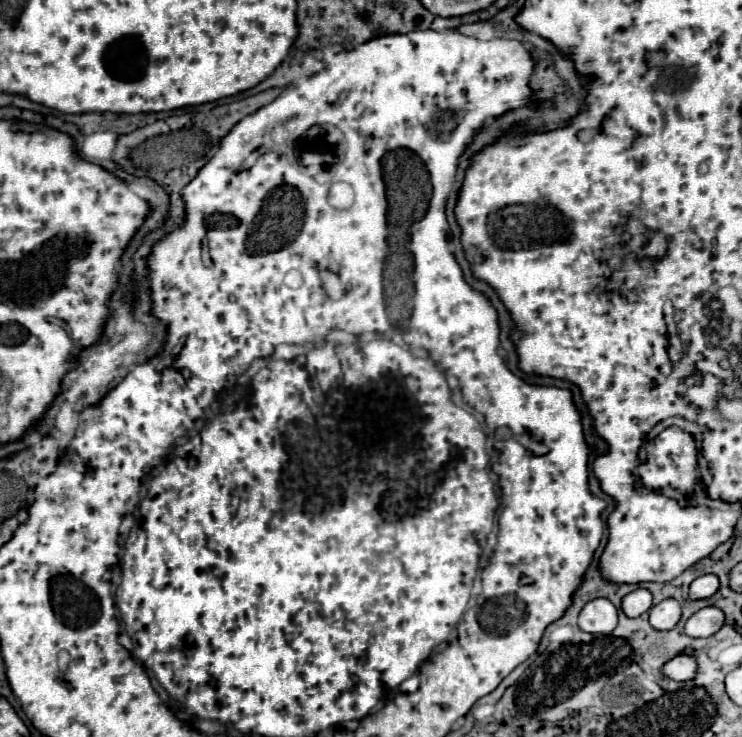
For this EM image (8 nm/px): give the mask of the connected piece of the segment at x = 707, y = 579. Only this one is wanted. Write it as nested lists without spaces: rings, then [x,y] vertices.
[[[702,575],[692,581],[690,585],[690,599],[706,599],[718,591],[718,577],[716,575]]]

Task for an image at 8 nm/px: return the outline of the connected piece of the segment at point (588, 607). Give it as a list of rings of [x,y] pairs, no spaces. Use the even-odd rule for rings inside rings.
[[[592,599],[584,605],[578,617],[578,625],[588,633],[612,633],[616,627],[616,607],[608,599]]]

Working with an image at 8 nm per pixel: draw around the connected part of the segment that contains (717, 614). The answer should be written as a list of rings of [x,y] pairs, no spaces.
[[[704,607],[686,621],[686,633],[690,637],[710,637],[724,625],[724,613],[718,607]]]

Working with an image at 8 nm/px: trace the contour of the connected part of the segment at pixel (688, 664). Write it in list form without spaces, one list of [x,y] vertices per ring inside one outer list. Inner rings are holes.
[[[680,653],[676,657],[672,657],[664,667],[662,673],[672,679],[672,681],[688,681],[694,679],[698,671],[698,663],[696,663],[696,655],[692,653]]]

